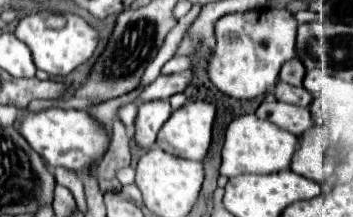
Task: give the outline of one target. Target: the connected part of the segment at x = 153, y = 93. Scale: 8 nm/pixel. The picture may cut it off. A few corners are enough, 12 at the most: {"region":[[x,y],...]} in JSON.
{"region":[[193,72],[159,76],[137,98],[137,104],[167,100],[183,92]]}

